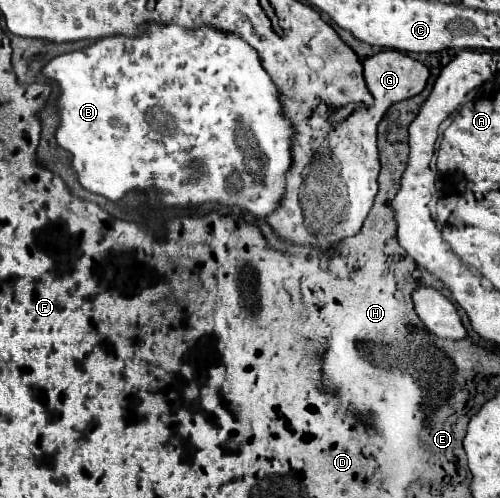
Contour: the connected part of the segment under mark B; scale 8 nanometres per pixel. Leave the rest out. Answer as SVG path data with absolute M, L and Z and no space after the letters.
M151 22L141 28L139 38L125 38L125 36L101 38L89 48L83 48L83 50L77 50L71 54L61 54L51 59L44 66L42 72L47 78L55 80L61 88L61 94L59 94L61 126L59 126L55 138L57 138L57 144L69 152L71 166L77 172L79 182L85 190L101 194L113 202L121 200L131 190L147 190L153 208L162 208L162 210L167 207L198 208L203 202L213 202L213 204L227 208L239 206L245 214L263 218L263 220L279 204L281 194L283 194L283 184L285 184L285 172L291 168L289 146L291 146L293 128L289 126L289 120L285 120L281 114L279 92L277 92L275 84L271 82L269 74L263 70L257 52L249 44L245 44L239 36L235 36L235 34L225 36L223 32L219 32L215 28L187 30L181 26L165 26L165 24Z

